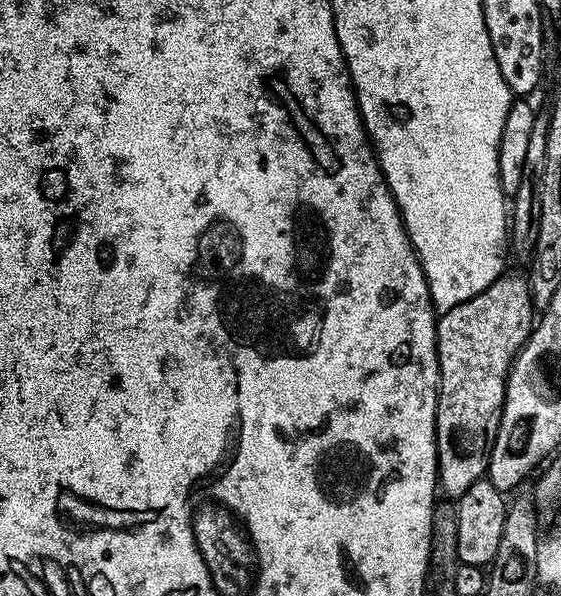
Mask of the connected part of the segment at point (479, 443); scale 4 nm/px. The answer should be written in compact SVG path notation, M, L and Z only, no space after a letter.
M502 274L501 278L495 280L483 293L471 297L471 301L463 301L463 305L455 305L455 309L440 312L437 321L437 360L439 361L439 373L441 374L441 380L437 386L437 478L440 490L442 492L446 491L449 494L446 496L449 497L459 497L463 493L467 493L467 489L471 489L471 485L478 483L488 472L491 449L497 436L499 421L505 404L505 383L509 379L509 371L513 367L513 360L521 351L522 345L529 340L529 334L535 330L535 308L529 292L529 280L524 274L509 274Z

